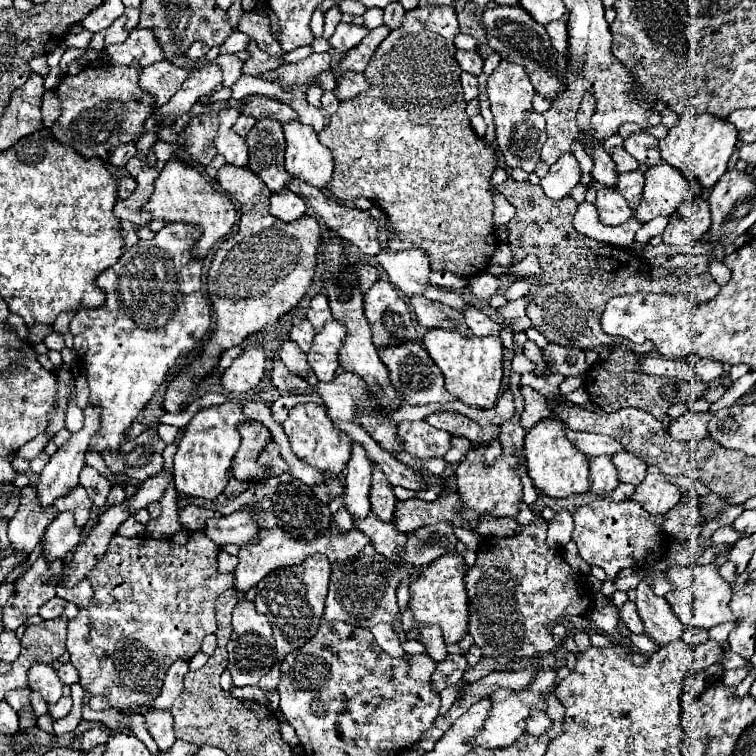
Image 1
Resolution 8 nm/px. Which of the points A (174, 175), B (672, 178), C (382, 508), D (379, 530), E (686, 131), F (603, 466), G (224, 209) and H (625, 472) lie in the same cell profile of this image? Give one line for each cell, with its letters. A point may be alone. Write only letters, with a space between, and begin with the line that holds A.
A G
B
C
D
E
F
H

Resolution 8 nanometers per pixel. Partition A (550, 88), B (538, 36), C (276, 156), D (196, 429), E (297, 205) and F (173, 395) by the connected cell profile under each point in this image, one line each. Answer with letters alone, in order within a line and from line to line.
A B
C
D
E
F

